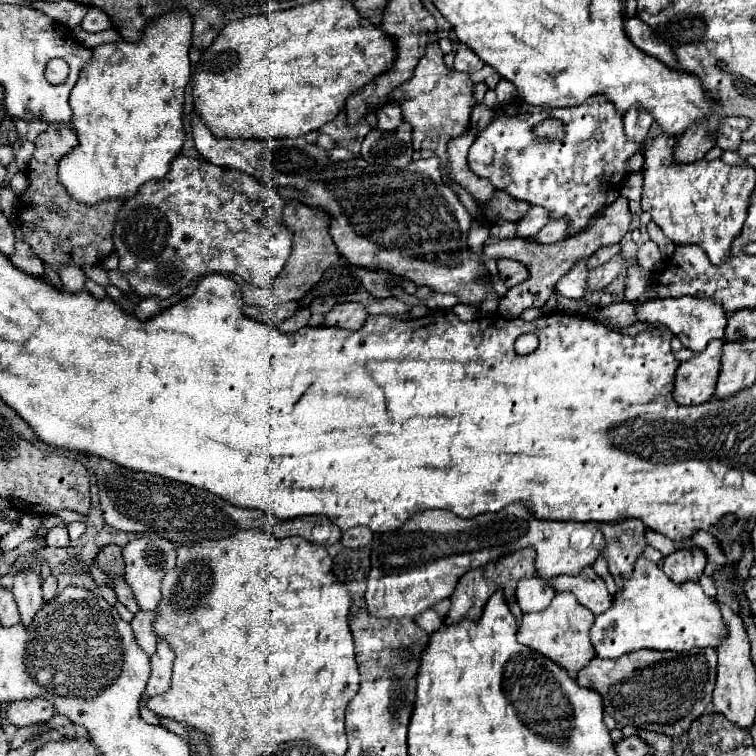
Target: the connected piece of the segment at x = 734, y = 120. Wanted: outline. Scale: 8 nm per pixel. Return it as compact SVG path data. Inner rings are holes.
M720 117L718 129L714 133L714 143L724 151L738 151L742 143L742 133L750 127L746 117Z

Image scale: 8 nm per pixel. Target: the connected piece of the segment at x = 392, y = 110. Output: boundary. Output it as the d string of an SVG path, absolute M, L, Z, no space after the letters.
M390 101L390 103L386 103L386 105L378 111L378 129L392 131L392 129L396 129L400 123L402 123L400 103Z

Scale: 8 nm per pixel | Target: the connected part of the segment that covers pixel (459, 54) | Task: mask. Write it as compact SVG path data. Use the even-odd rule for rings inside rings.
M460 45L456 51L456 61L454 61L454 69L456 71L464 71L464 73L474 73L478 69L482 69L484 63L480 61L480 57L468 47L468 45Z

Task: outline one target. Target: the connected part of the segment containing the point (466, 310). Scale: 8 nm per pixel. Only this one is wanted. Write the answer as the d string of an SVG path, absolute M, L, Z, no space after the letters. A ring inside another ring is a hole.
M454 305L452 307L452 311L462 319L462 321L472 321L474 317L476 317L476 313L478 313L478 309L472 309L470 305Z

